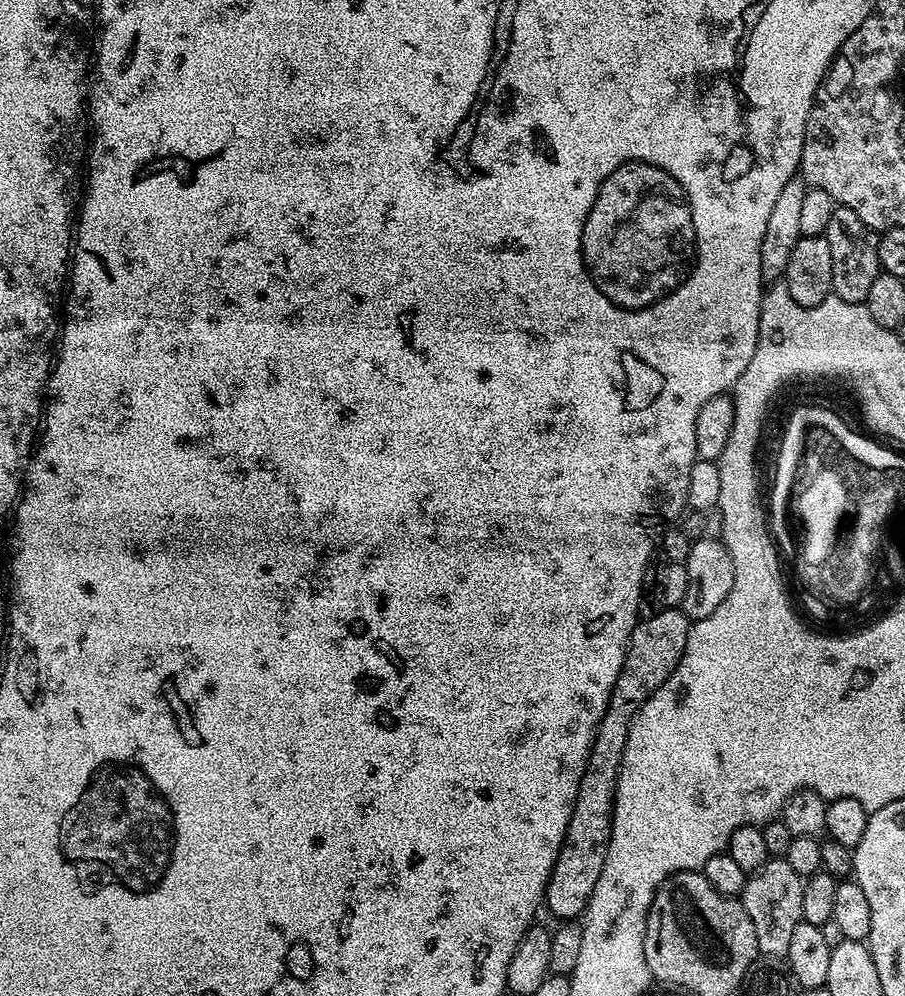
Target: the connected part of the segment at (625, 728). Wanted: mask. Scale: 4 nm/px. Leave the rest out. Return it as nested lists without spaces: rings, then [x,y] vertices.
[[[661,607],[650,618],[640,620],[630,634],[620,677],[610,694],[610,702],[602,714],[600,725],[596,728],[596,737],[592,740],[582,782],[578,786],[572,817],[554,862],[554,870],[548,879],[548,889],[544,891],[546,908],[557,916],[557,921],[572,922],[583,917],[590,902],[590,894],[594,894],[594,886],[598,886],[598,878],[602,878],[602,866],[606,862],[612,837],[612,811],[616,808],[620,763],[626,750],[630,726],[638,710],[642,710],[646,698],[650,698],[650,694],[654,694],[654,690],[658,690],[658,686],[662,686],[662,682],[666,682],[666,678],[670,678],[678,666],[686,650],[689,627],[689,618],[683,610]]]

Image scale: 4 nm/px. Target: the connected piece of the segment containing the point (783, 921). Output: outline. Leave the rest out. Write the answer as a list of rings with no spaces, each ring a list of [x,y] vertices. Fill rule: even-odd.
[[[770,858],[744,881],[742,903],[746,914],[750,914],[750,922],[754,922],[754,938],[758,938],[758,953],[761,957],[784,958],[791,953],[794,930],[800,927],[804,919],[802,914],[804,881],[805,877],[799,876],[786,858]]]

